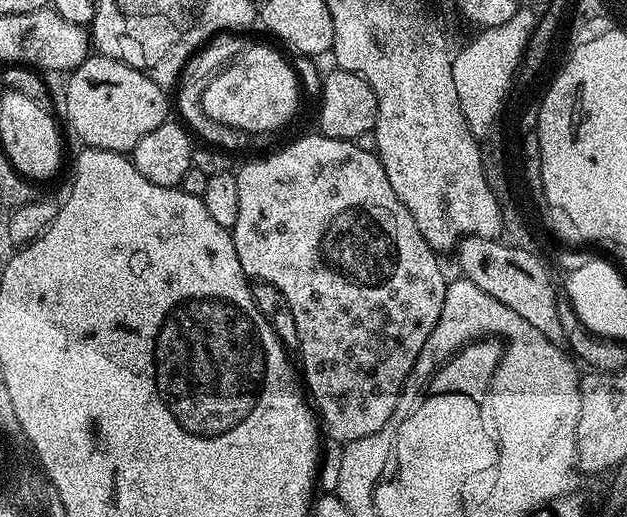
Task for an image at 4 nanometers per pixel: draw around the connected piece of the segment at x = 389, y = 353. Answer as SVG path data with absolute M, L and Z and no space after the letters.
M314 135L303 136L300 140L285 145L280 152L271 152L260 160L251 160L243 169L235 172L237 222L234 228L230 229L230 234L237 250L237 262L241 262L243 273L252 281L269 282L269 286L277 286L277 290L285 294L285 302L289 302L289 310L293 310L293 318L297 322L297 352L298 355L303 355L301 380L305 385L306 395L314 407L322 435L328 441L345 445L357 438L377 434L377 430L381 430L385 422L389 421L390 415L395 412L399 396L421 354L421 346L425 346L425 338L433 334L433 326L437 326L437 318L441 318L441 306L445 306L449 280L448 277L443 277L443 268L439 265L440 257L431 249L429 242L425 242L421 230L417 230L417 222L413 222L409 210L397 198L397 194L393 194L393 186L389 186L389 178L385 178L385 166L381 166L374 151L361 150L353 140Z

